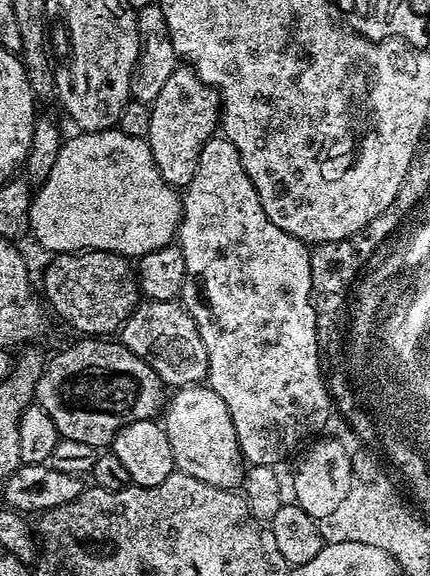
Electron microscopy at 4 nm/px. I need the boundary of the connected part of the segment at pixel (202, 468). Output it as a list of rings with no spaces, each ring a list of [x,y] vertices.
[[[205,383],[186,385],[174,393],[163,409],[163,428],[171,443],[174,466],[195,479],[203,479],[203,483],[211,483],[211,487],[236,490],[245,481],[247,469],[227,403]]]

